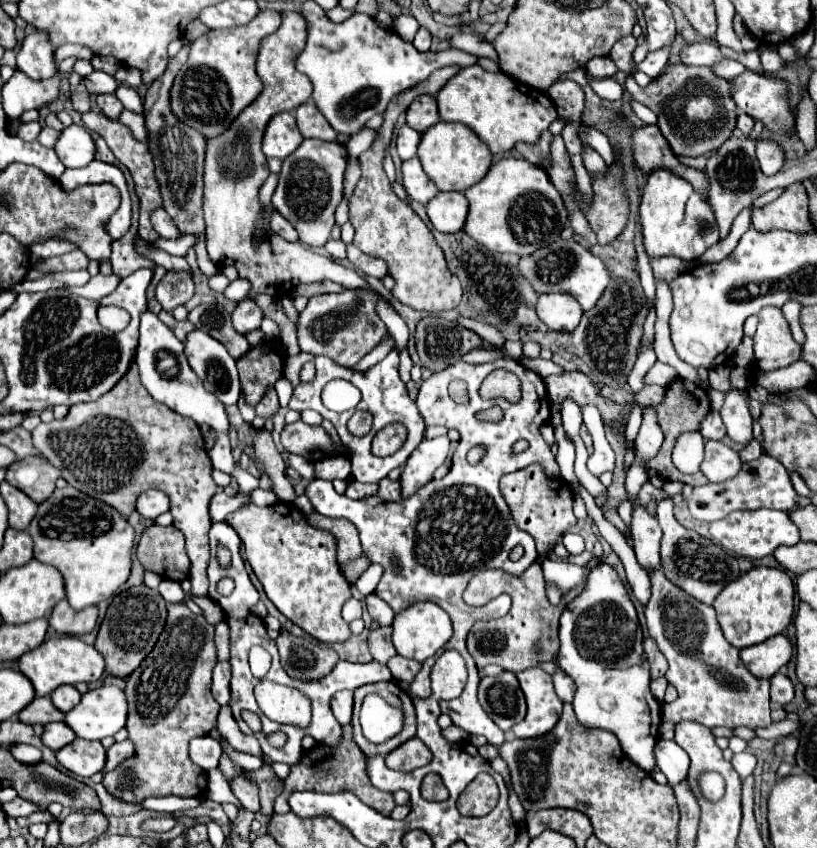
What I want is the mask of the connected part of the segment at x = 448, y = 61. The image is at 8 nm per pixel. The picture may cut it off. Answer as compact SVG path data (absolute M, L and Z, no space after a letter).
M305 1L301 5L301 13L307 19L309 37L307 37L307 45L305 45L303 53L297 57L297 69L311 79L313 101L319 107L319 111L325 115L325 119L331 123L331 127L343 135L357 133L365 125L365 121L369 121L373 115L385 111L391 97L395 97L397 93L411 89L413 85L425 81L435 69L441 69L447 65L469 67L469 65L477 65L477 61L479 61L479 57L469 55L469 53L459 51L459 49L447 49L447 51L437 51L437 53L433 53L433 51L421 53L411 43L405 43L391 29L381 29L373 17L363 15L363 13L355 13L353 17L349 17L343 23L333 23L325 17L325 11L315 1Z

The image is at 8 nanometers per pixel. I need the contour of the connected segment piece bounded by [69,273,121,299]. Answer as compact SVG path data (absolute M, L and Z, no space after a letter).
M99 273L95 277L91 277L91 281L87 285L73 287L69 291L75 295L81 295L81 297L87 297L87 299L101 299L101 297L113 293L117 289L119 281L121 281L121 277L115 273L113 275L101 275Z

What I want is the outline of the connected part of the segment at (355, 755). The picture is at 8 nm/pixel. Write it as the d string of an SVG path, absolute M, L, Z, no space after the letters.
M351 725L343 727L343 739L337 747L327 747L327 745L317 745L315 749L303 753L301 761L291 767L289 777L285 779L285 787L293 791L303 791L303 789L315 789L315 791L341 791L341 789L351 789L365 805L373 807L381 815L389 815L395 807L393 795L383 793L375 789L365 773L365 755L353 741L353 731Z

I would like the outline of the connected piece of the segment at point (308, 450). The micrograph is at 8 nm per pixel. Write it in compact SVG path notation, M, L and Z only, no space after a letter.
M303 421L285 425L281 431L281 445L285 451L305 457L307 461L321 461L335 455L348 456L345 446L337 447L321 425L307 425Z

